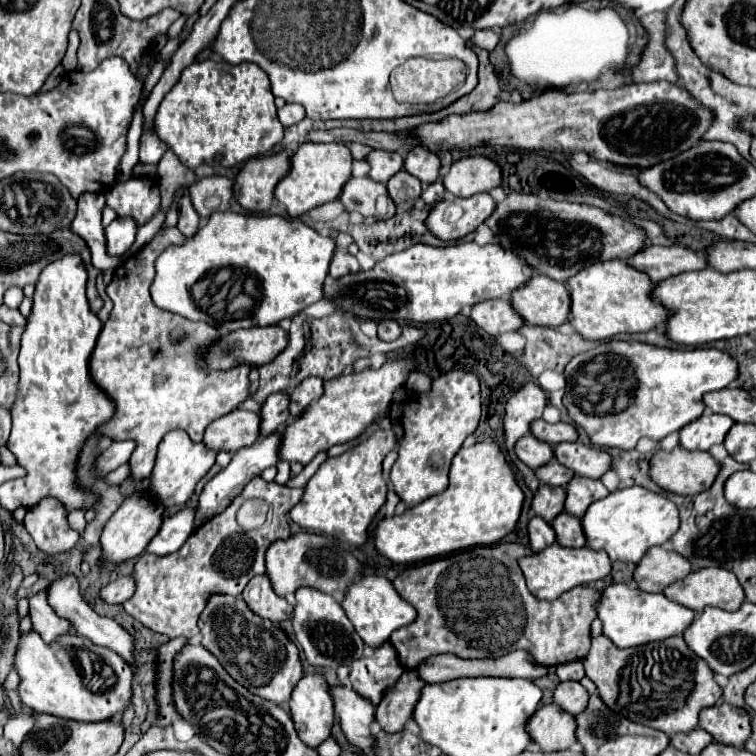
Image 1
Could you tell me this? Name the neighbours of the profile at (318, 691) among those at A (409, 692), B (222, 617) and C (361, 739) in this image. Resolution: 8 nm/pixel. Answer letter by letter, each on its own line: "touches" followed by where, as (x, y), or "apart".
A: apart
B: touches (293, 688)
C: touches (333, 702)

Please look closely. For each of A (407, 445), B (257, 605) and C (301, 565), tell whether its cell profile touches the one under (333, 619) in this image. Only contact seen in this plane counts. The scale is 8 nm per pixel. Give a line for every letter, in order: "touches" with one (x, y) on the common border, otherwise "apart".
A: apart
B: touches (293, 608)
C: touches (312, 588)

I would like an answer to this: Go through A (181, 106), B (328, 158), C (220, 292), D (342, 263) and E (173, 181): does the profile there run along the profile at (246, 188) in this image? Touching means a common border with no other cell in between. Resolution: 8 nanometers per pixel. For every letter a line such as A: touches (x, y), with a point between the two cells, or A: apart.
A: touches (256, 156)
B: touches (283, 178)
C: touches (258, 213)
D: apart
E: apart

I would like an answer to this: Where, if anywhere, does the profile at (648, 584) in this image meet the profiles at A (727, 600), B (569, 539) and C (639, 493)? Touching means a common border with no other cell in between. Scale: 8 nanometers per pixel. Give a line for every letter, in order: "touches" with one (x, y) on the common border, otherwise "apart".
A: touches (678, 580)
B: apart
C: touches (649, 551)

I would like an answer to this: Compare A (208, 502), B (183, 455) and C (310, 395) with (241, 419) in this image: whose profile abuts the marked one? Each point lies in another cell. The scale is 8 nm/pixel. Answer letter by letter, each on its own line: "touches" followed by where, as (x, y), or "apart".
A: touches (250, 445)
B: touches (208, 447)
C: apart

